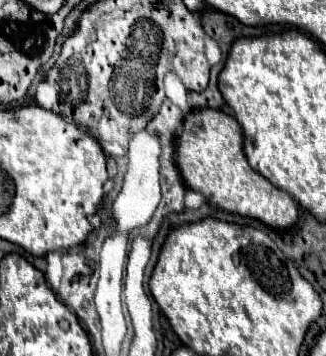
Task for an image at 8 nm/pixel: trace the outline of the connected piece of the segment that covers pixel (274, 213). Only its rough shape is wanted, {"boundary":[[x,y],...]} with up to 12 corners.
{"boundary":[[189,112],[175,162],[209,204],[277,230],[295,200],[249,166],[233,116]]}

